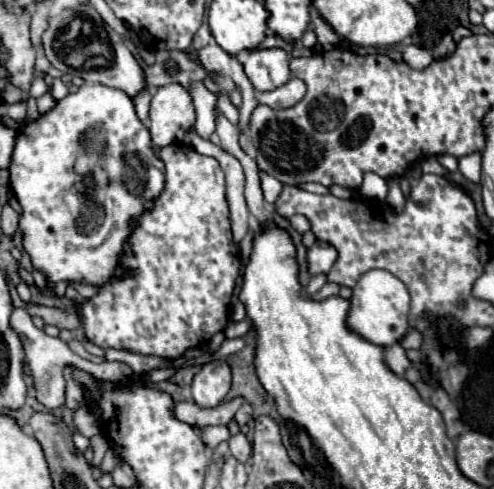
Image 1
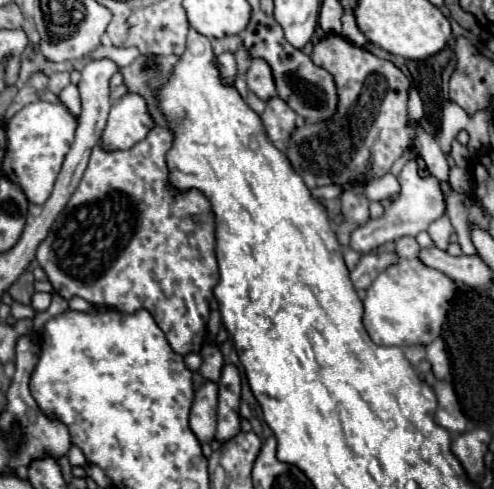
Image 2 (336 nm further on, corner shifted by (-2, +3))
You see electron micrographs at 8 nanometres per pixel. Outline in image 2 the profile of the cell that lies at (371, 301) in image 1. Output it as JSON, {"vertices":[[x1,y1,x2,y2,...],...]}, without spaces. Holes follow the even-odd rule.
{"vertices":[[400,237,394,249,398,261,384,269,368,287,364,299,364,325,378,345,428,345,440,337,450,299,456,293,456,283,442,271,426,267,418,253,420,245,414,237]]}

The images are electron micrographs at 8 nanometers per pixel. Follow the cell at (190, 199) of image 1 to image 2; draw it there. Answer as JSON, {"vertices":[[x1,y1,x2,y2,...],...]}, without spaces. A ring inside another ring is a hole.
{"vertices":[[152,127,150,133,128,151,104,151,98,145,90,153,88,167,70,201,54,221,48,237,36,251,36,261,46,271,52,287,64,297,82,297,94,305,108,305,122,313,148,309,166,333,178,355,200,353,206,339,210,299,218,283,214,255,214,217,208,199,200,191,178,193,168,187,166,151,172,147,168,127]]}

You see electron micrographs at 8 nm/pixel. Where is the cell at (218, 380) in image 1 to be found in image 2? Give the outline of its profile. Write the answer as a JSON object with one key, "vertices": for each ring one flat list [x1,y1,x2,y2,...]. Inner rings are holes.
{"vertices":[[208,381,196,391,192,411,190,411,190,429,200,443,214,441,216,403,218,403,218,387]]}

